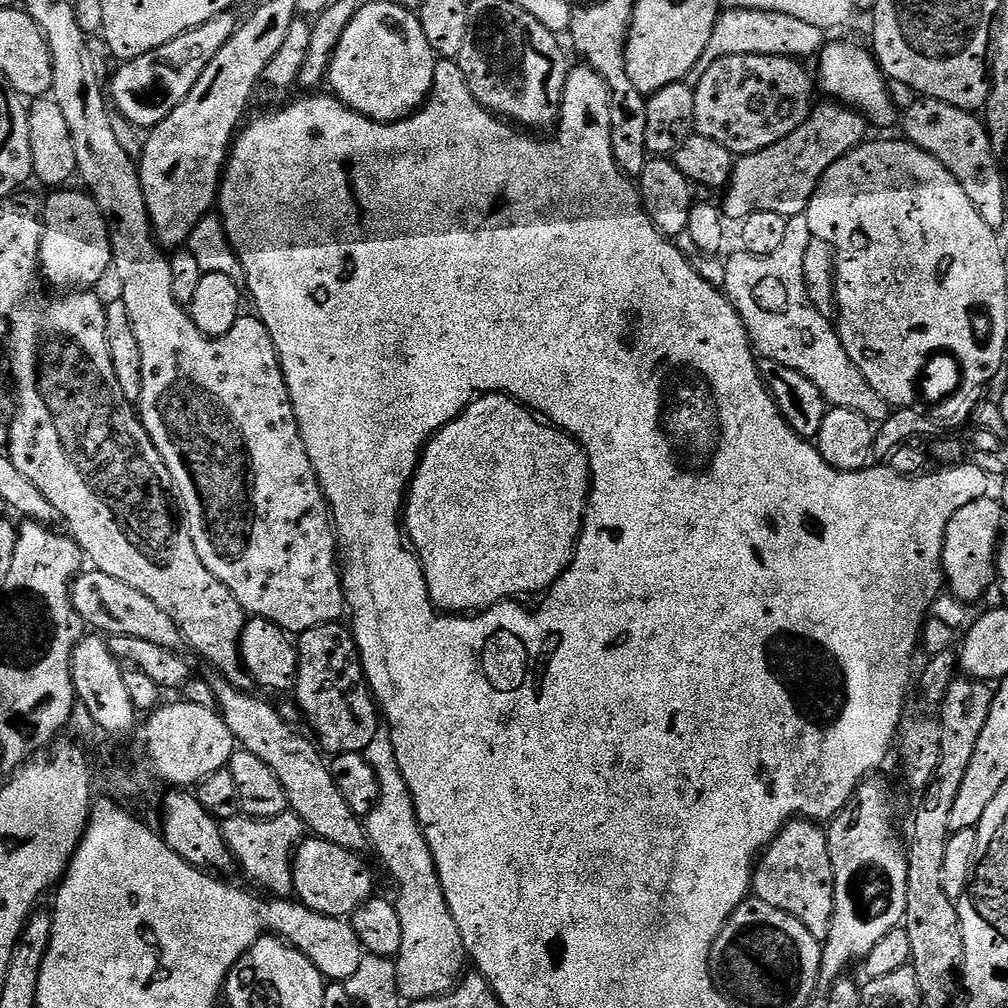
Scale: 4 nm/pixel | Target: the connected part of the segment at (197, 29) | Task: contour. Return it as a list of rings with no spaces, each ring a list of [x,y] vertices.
[[[231,11],[214,14],[214,18],[202,22],[202,26],[194,26],[166,42],[166,46],[158,46],[158,50],[123,61],[112,76],[111,107],[137,130],[159,126],[182,103],[186,94],[194,90],[194,82],[202,78],[202,70],[214,62],[214,54],[218,54],[218,50],[222,50],[222,46],[236,33],[238,20],[232,15]]]

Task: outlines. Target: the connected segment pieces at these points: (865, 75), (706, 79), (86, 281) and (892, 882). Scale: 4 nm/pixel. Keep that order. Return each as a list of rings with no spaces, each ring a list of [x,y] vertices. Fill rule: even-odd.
[[[825,43],[818,55],[818,61],[820,61],[818,84],[819,87],[820,84],[824,87],[824,92],[828,95],[825,97],[849,108],[855,108],[861,116],[871,123],[873,120],[880,128],[888,128],[895,120],[897,123],[896,104],[888,93],[889,81],[880,71],[875,55],[867,47],[864,48],[859,48],[856,44]]]
[[[738,56],[714,62],[694,89],[695,135],[726,146],[736,158],[782,142],[808,121],[814,107],[814,76],[803,66],[791,56]]]
[[[56,190],[42,208],[40,270],[43,279],[56,290],[88,290],[112,268],[112,247],[108,227],[92,197],[80,192]]]
[[[869,778],[856,788],[846,806],[827,825],[830,862],[834,870],[834,910],[830,922],[830,934],[822,942],[824,953],[820,963],[820,984],[831,986],[848,972],[851,964],[859,965],[890,934],[901,927],[906,910],[906,878],[908,877],[908,853],[905,841],[896,833],[896,808],[892,805],[892,792],[884,780]]]

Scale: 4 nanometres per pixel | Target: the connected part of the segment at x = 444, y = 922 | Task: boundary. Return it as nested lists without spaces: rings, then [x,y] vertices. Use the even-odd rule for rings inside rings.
[[[377,732],[374,742],[370,742],[363,753],[378,774],[380,787],[380,801],[366,817],[368,842],[371,851],[376,851],[377,858],[396,879],[396,888],[400,891],[400,897],[394,900],[398,919],[402,922],[402,950],[394,960],[400,998],[401,1001],[411,1002],[443,996],[456,987],[465,971],[462,934],[458,934],[458,922],[454,922],[450,914],[450,906],[446,902],[430,846],[420,829],[406,778],[402,778],[402,770],[398,770],[391,732]]]

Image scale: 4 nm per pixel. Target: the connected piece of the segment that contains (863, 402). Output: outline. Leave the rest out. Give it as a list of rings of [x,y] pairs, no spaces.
[[[807,215],[788,217],[786,238],[783,239],[782,246],[774,250],[774,254],[752,256],[746,251],[736,250],[732,257],[727,257],[726,282],[722,291],[742,318],[753,349],[763,359],[782,362],[782,366],[790,366],[790,370],[798,370],[798,374],[810,378],[810,382],[818,386],[818,390],[831,407],[852,410],[871,422],[884,421],[890,413],[890,405],[868,385],[858,366],[854,366],[854,362],[842,346],[840,333],[834,327],[833,321],[827,315],[819,313],[808,302],[806,286],[803,282],[803,259],[812,238]]]

